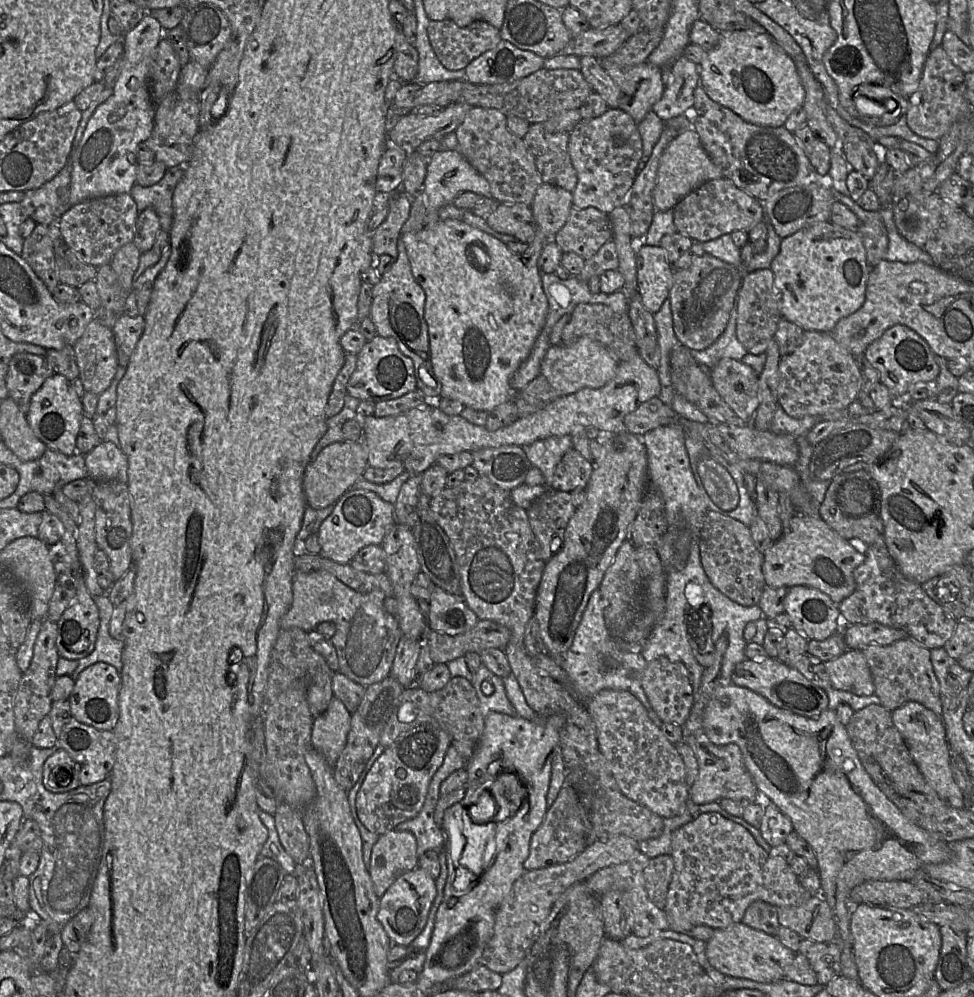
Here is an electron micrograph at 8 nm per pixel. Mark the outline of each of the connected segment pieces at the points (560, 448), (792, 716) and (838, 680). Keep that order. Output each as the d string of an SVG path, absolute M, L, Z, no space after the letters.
M571 435L550 436L544 439L536 440L527 446L520 446L524 449L526 456L533 467L537 467L545 478L545 485L552 488L552 480L557 464L560 462L563 455L573 448Z
M721 683L705 708L702 732L715 745L738 745L760 795L771 800L791 820L794 831L814 850L821 880L820 894L830 906L836 927L832 942L840 949L840 974L860 981L850 930L850 907L855 909L858 903L849 899L850 891L870 880L910 881L924 865L948 860L951 856L949 843L909 821L876 786L860 762L836 710L825 709L818 717L808 718L775 706L746 687Z
M847 650L839 657L824 662L831 685L858 696L870 696L875 686L866 658L861 650Z

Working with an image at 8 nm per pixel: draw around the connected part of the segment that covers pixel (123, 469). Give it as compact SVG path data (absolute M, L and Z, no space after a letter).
M111 441L101 442L85 455L88 477L94 481L119 481L128 485L128 459Z

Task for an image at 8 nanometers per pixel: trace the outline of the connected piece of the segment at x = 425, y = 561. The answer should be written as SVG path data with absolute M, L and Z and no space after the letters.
M420 494L417 506L417 518L412 533L415 539L415 548L421 565L421 573L424 573L436 586L445 592L461 596L461 575L455 551L450 540L441 526L434 519L430 508L429 499L425 494Z

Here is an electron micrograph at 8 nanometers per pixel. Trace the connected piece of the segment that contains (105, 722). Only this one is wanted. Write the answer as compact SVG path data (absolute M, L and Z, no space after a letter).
M97 662L85 668L75 681L69 697L72 716L79 722L98 730L113 731L119 716L119 691L121 674L111 664Z

